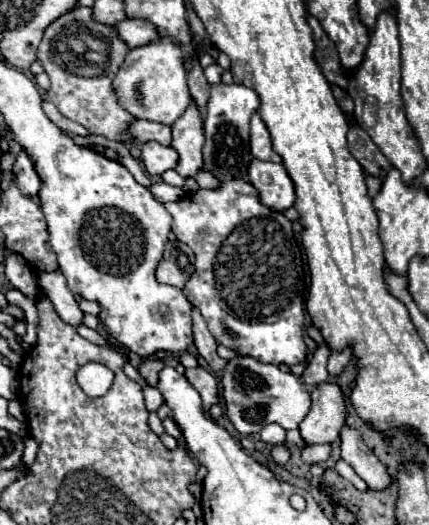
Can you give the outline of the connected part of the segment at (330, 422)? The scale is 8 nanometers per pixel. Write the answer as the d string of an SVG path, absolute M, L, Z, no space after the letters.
M327 380L311 388L311 398L311 412L299 426L303 440L307 444L335 442L349 414L343 388L335 380Z

